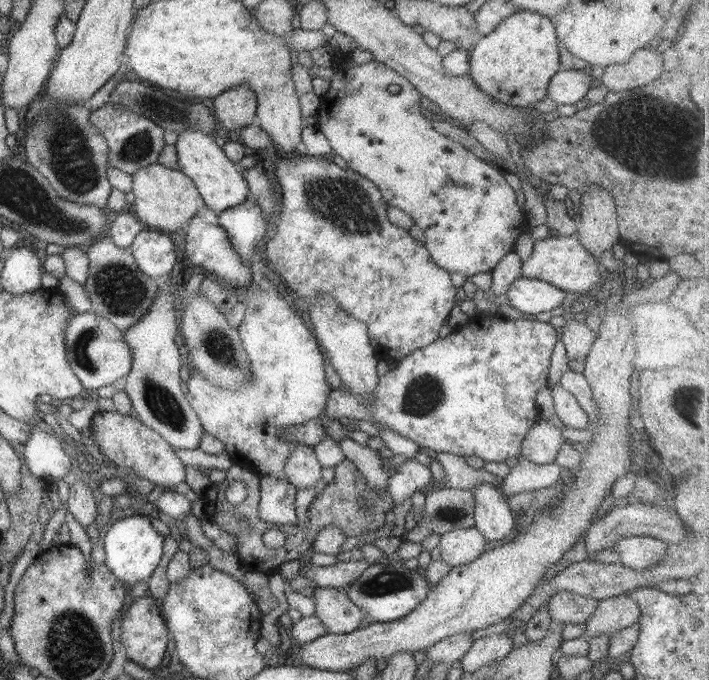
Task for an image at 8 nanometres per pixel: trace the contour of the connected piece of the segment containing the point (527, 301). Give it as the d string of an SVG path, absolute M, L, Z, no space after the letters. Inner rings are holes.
M519 276L511 281L505 296L506 304L520 310L524 317L531 317L561 305L565 292L547 282Z

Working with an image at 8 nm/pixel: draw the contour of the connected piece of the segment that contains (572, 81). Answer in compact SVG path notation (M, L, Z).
M585 67L559 70L549 80L546 96L558 104L575 104L589 90L590 75Z

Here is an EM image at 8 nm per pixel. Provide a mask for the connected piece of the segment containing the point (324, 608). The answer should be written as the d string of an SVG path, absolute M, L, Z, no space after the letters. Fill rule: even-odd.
M317 587L310 598L315 604L314 616L325 626L327 633L349 634L359 628L364 614L351 602L343 589Z

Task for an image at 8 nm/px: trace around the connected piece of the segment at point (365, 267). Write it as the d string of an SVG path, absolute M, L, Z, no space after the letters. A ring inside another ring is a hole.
M292 155L289 157L280 156L275 162L274 174L279 183L279 198L281 200L281 207L279 215L277 216L277 221L275 220L274 231L269 237L269 240L265 244L265 255L268 264L273 264L273 272L279 272L281 278L285 280L285 284L295 292L295 298L301 298L297 304L305 306L308 309L311 308L313 303L317 303L321 299L321 293L327 295L327 297L333 298L333 301L337 301L339 304L339 309L343 309L343 312L347 313L349 317L353 316L355 320L363 322L365 328L367 328L367 336L369 337L369 342L373 347L375 352L375 358L378 358L379 362L387 361L389 359L399 360L403 357L411 354L413 350L417 350L435 342L437 337L437 332L443 324L443 320L448 317L450 310L453 308L453 300L460 295L460 290L451 285L451 280L449 278L450 273L438 267L434 262L431 262L430 256L422 243L413 239L405 229L401 229L392 226L387 221L387 204L381 198L381 194L377 187L371 180L363 178L361 174L353 172L353 170L345 169L342 170L337 165L331 161L318 157L313 157L312 155ZM407 298L407 302L421 302L421 306L411 306L411 304L403 304Z

